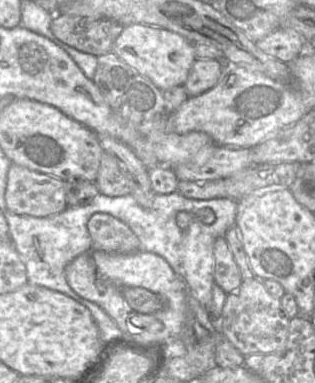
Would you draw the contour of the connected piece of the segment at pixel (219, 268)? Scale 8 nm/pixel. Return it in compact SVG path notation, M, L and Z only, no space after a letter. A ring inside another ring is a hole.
M218 237L215 240L213 254L215 259L214 282L227 294L236 292L242 283L242 277L224 237Z

